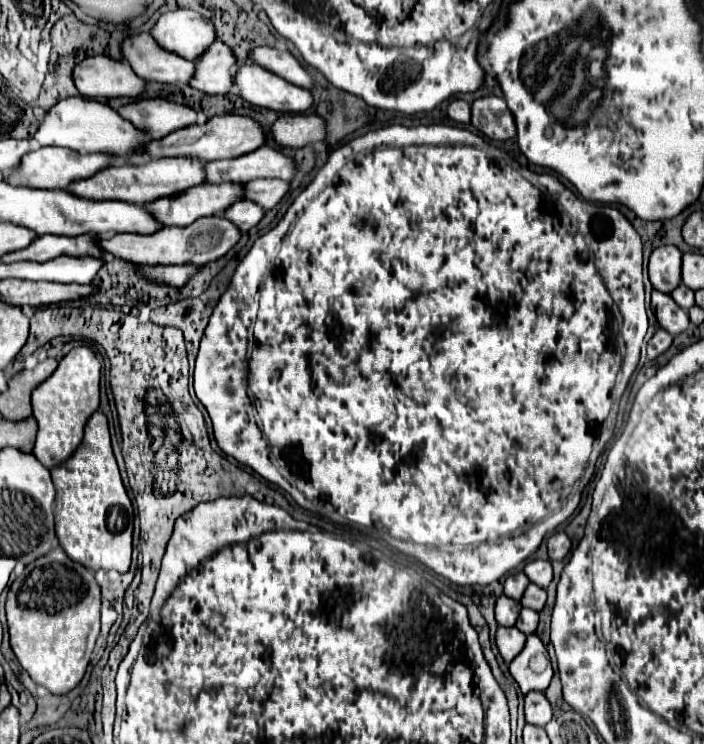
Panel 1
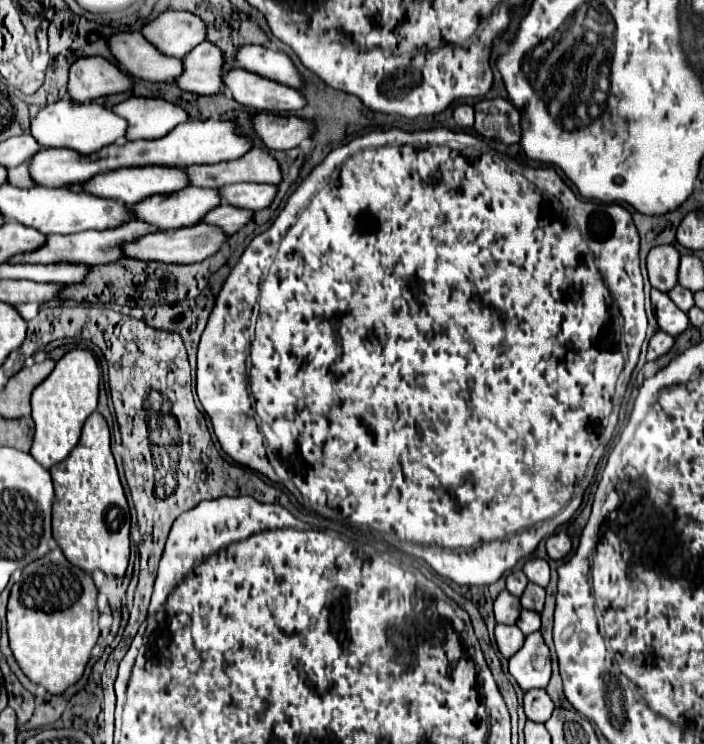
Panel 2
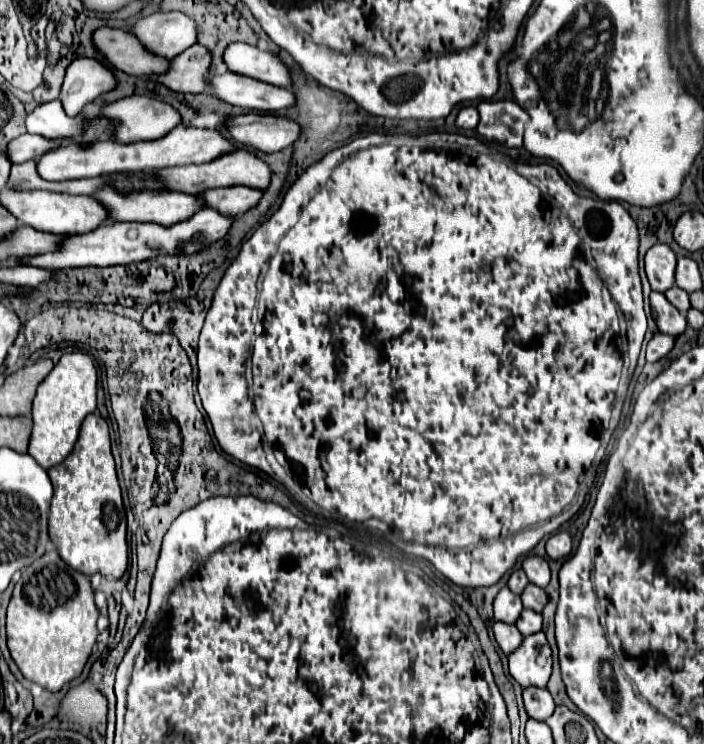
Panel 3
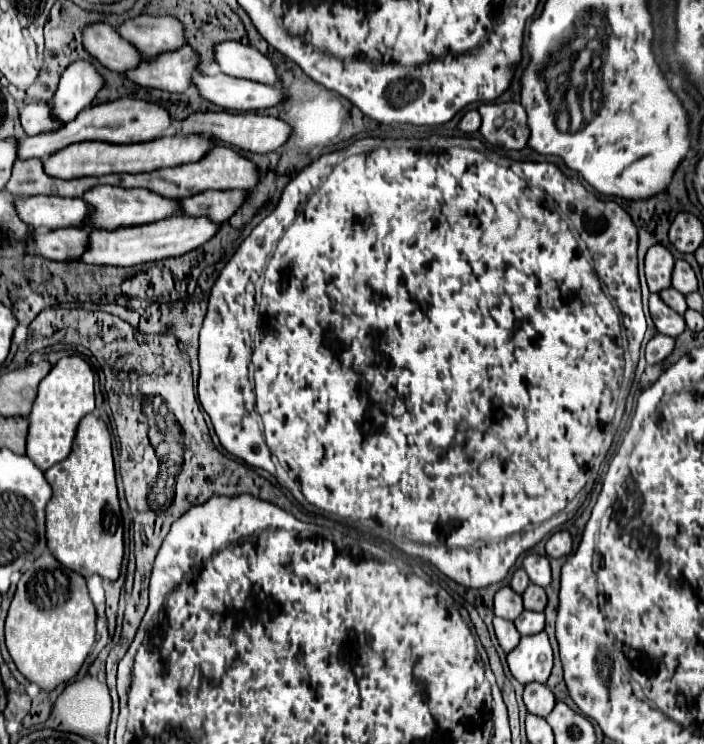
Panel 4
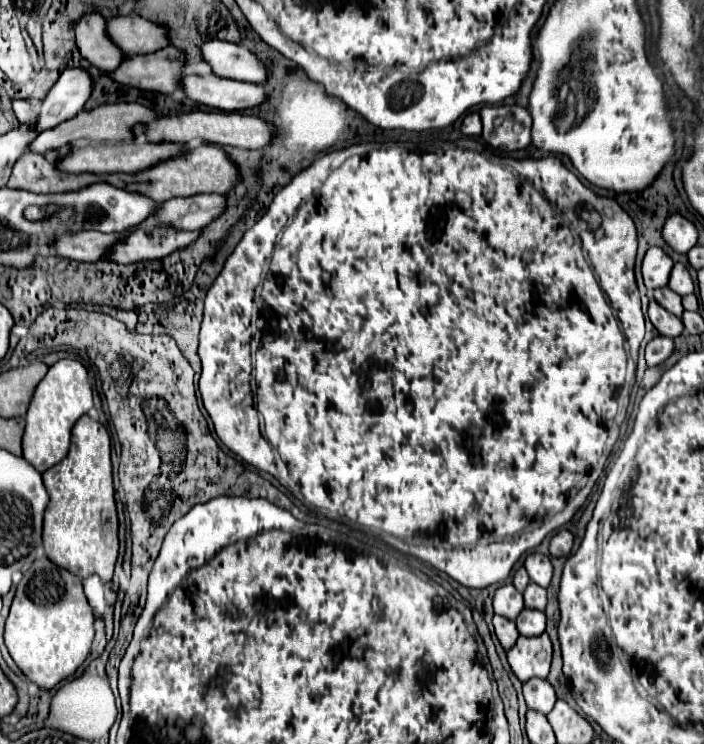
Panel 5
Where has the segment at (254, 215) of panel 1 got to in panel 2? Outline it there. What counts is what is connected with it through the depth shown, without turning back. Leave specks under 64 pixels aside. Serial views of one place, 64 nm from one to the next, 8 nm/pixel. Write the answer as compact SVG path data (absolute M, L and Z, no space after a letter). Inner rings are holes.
M222 204L214 210L210 210L206 214L206 218L202 218L202 222L216 224L216 226L224 228L226 234L234 234L234 232L242 230L242 226L246 226L252 218L254 218L254 212L250 212L250 210L242 210L242 208Z

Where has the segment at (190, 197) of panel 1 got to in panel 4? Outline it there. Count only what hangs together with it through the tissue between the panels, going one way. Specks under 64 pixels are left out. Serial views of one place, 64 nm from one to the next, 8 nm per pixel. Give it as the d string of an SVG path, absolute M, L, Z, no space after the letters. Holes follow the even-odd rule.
M96 186L92 190L88 190L82 196L84 202L94 206L94 216L88 220L90 228L106 228L106 230L114 230L118 226L138 226L138 224L146 224L146 222L158 222L170 216L180 214L180 200L176 198L162 198L160 194L154 194L146 188L118 188L118 186Z

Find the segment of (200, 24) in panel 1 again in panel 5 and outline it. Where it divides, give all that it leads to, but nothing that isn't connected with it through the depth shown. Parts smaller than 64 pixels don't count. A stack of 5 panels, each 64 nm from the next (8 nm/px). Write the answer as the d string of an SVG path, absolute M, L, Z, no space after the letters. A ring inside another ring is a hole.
M138 14L112 18L106 24L110 38L126 50L126 54L150 54L170 46L166 26L158 26Z

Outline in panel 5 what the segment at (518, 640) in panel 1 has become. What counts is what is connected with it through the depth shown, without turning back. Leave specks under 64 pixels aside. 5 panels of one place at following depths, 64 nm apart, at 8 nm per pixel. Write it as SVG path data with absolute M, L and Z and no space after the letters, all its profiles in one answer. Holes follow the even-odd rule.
M494 616L492 624L494 624L494 632L496 632L502 648L510 650L516 644L518 636L520 636L518 630L516 630L516 624L512 620L508 620L508 618L502 618L502 616Z

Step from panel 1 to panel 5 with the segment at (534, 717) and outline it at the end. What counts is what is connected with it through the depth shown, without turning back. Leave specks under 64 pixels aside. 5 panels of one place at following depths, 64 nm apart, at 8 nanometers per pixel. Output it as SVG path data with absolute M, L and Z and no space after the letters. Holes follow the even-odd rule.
M532 678L524 684L524 698L526 698L526 706L530 710L548 714L554 708L556 692L554 692L554 688L550 686L548 680Z

